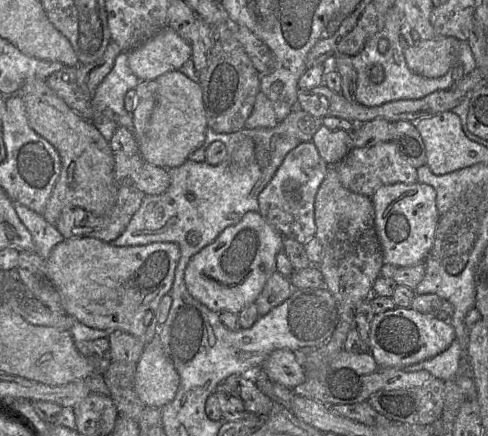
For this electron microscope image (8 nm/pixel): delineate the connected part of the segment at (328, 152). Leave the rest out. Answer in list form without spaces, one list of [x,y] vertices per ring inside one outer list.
[[[323,125],[315,132],[312,142],[329,166],[338,164],[354,148],[351,133],[344,130],[331,130]]]

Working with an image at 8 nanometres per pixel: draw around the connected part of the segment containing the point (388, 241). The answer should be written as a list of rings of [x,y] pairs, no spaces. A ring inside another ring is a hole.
[[[419,181],[394,183],[377,189],[371,199],[375,210],[375,228],[385,263],[404,267],[424,262],[433,247],[440,218],[435,188]]]

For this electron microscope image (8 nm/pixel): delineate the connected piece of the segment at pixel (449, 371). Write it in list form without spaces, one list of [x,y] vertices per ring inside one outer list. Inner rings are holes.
[[[456,338],[442,353],[402,368],[403,371],[428,371],[432,377],[444,381],[452,381],[462,368],[463,350],[460,341]]]

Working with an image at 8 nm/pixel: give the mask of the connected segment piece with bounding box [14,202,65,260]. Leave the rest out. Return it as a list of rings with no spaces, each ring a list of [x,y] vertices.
[[[14,202],[14,208],[19,219],[32,236],[35,252],[46,260],[52,249],[57,244],[63,242],[65,238],[56,226],[47,222],[42,215],[37,214],[17,202]]]

